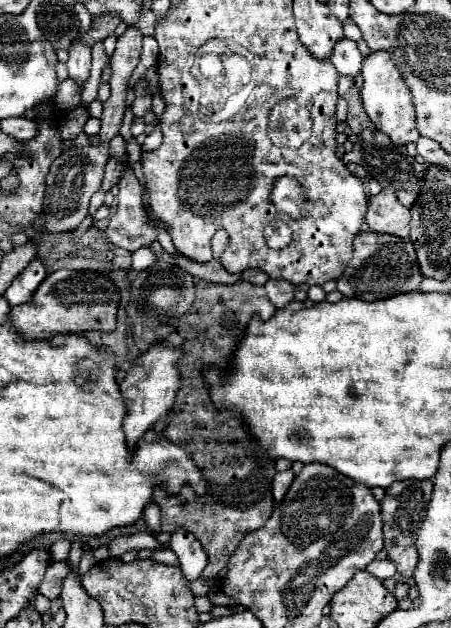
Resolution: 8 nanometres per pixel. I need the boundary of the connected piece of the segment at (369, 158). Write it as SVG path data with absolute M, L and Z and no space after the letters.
M364 131L360 135L358 147L354 145L354 149L350 153L344 153L342 157L344 163L360 163L364 165L364 169L370 173L372 179L376 179L382 187L388 187L392 191L396 191L396 195L400 197L400 201L406 207L412 207L418 201L418 193L420 193L420 183L424 181L424 173L426 173L426 165L420 165L416 159L414 163L410 161L406 147L396 147L390 143L390 139L384 133L378 131Z

